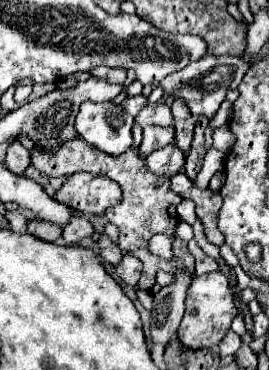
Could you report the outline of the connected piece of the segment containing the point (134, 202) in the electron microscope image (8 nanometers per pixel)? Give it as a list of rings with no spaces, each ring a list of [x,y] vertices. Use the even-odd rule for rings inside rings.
[[[72,140],[66,142],[60,152],[56,154],[42,154],[38,148],[32,152],[32,164],[46,176],[72,176],[76,172],[92,172],[96,176],[108,176],[110,180],[118,182],[122,188],[122,202],[106,212],[106,218],[116,224],[120,228],[120,240],[118,246],[122,252],[128,252],[132,256],[136,256],[142,264],[142,276],[138,282],[138,288],[150,290],[154,286],[154,276],[158,270],[174,270],[178,266],[186,268],[186,270],[194,270],[194,256],[188,252],[188,244],[184,240],[174,240],[172,246],[172,260],[162,260],[158,256],[152,256],[146,250],[148,240],[152,238],[152,234],[166,234],[166,236],[174,236],[176,238],[176,226],[178,226],[178,216],[176,216],[176,204],[182,200],[178,194],[170,192],[170,178],[168,176],[156,176],[152,172],[146,172],[146,166],[142,164],[142,158],[138,156],[138,152],[134,150],[126,150],[120,156],[110,156],[106,152],[100,152],[98,148],[94,148],[92,144],[86,144],[84,140]],[[136,216],[144,216],[142,222],[136,222]]]

